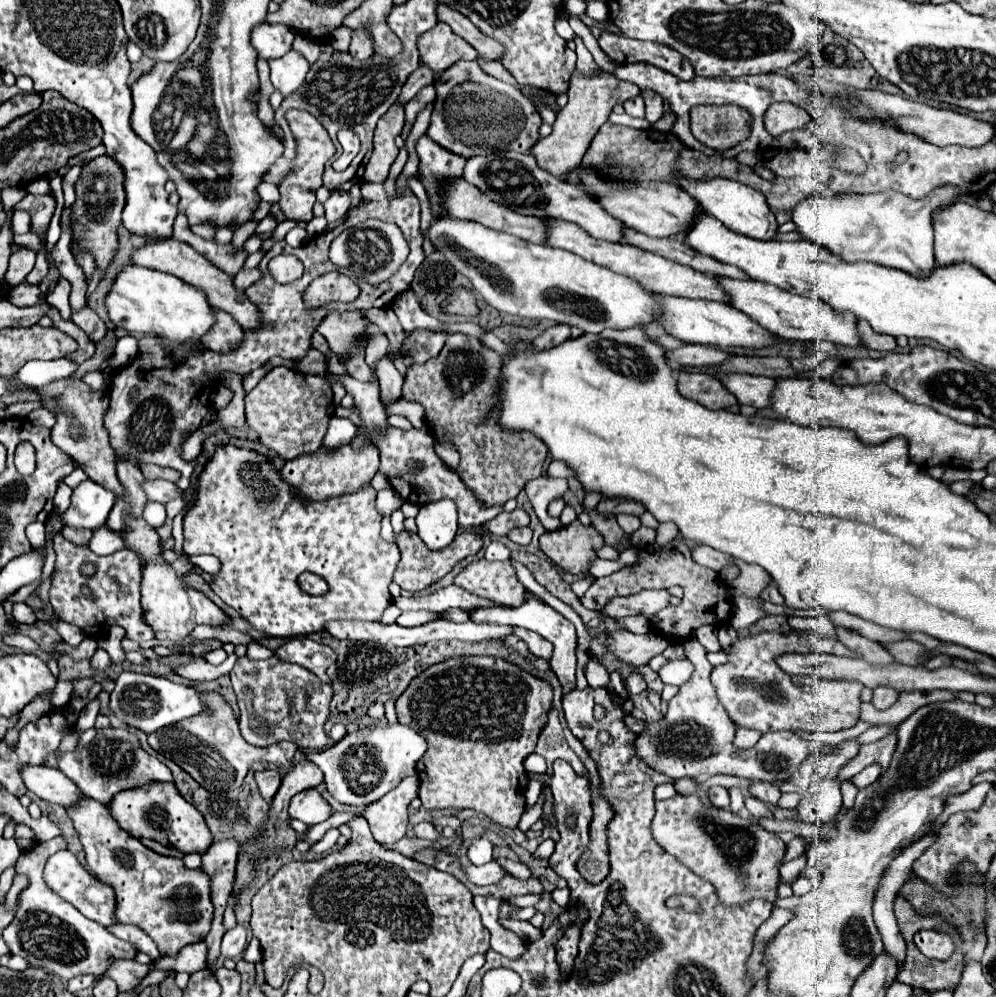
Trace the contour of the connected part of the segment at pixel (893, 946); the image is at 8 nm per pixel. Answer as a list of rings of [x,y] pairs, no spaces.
[[[939,832],[927,834],[927,836],[923,836],[919,842],[907,846],[907,848],[895,858],[895,864],[891,864],[891,868],[887,868],[887,872],[885,872],[885,876],[883,876],[883,880],[881,880],[879,888],[877,888],[877,894],[875,894],[873,918],[875,918],[875,924],[877,924],[879,932],[881,932],[883,944],[885,944],[885,948],[887,948],[887,954],[889,954],[891,958],[895,958],[899,966],[903,966],[903,962],[905,962],[905,956],[907,956],[907,944],[905,944],[905,940],[903,940],[903,936],[901,936],[901,932],[899,932],[899,926],[897,926],[897,920],[895,920],[895,914],[893,914],[893,902],[895,902],[895,896],[897,896],[899,888],[901,888],[903,882],[909,878],[909,872],[911,872],[911,866],[913,866],[915,858],[919,858],[919,856],[921,856],[935,840],[937,840],[937,836],[939,836]]]

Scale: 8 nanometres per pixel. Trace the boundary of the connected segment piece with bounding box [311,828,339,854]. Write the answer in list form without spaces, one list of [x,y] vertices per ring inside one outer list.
[[[331,828],[331,830],[323,836],[323,840],[321,840],[321,842],[317,842],[315,846],[311,846],[311,852],[315,852],[315,854],[329,852],[329,850],[335,846],[337,838],[339,838],[339,830],[337,830],[337,828]]]

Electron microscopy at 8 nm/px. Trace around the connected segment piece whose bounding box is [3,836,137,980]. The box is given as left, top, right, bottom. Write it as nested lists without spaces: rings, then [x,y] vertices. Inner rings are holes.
[[[57,836],[49,842],[41,842],[39,850],[21,852],[15,864],[15,874],[25,874],[29,878],[29,886],[19,892],[19,910],[15,912],[11,924],[3,930],[3,940],[7,942],[11,954],[23,956],[31,966],[53,972],[63,980],[71,980],[79,974],[101,976],[113,960],[133,958],[137,952],[131,944],[115,938],[111,932],[107,932],[107,928],[85,918],[77,908],[47,888],[43,880],[43,866],[47,856],[65,846],[67,844],[63,836]]]

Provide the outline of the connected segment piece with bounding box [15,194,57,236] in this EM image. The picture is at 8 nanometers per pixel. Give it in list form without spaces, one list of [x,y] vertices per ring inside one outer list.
[[[27,194],[15,208],[23,208],[25,212],[29,212],[31,216],[31,232],[41,236],[47,232],[49,222],[55,214],[57,202],[55,196],[47,194],[47,196],[37,196],[37,194]]]

